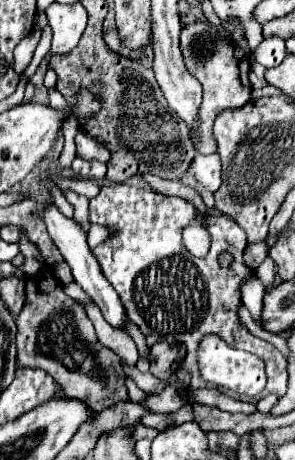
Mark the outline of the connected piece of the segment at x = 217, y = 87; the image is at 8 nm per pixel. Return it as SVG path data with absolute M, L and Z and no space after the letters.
M207 20L193 22L181 28L181 54L185 66L191 76L195 76L203 86L203 104L199 110L199 128L193 138L195 148L201 154L215 154L217 142L213 136L213 122L219 112L225 108L241 108L251 98L251 82L249 82L249 60L247 52L237 44L229 28L221 28L221 32Z

